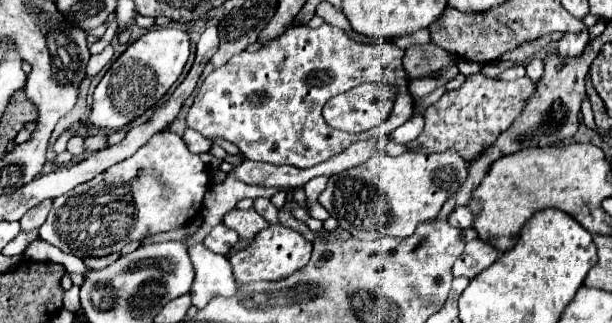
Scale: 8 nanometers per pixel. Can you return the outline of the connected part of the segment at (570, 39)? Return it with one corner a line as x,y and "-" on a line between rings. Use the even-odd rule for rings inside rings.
589,29
563,35
557,41
557,49
559,49
559,55
581,55
587,43
589,43

